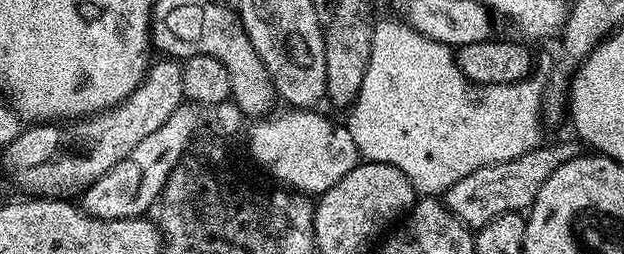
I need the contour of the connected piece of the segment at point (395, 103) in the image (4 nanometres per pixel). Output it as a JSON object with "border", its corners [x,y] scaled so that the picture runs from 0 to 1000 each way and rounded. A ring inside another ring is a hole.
{"border":[[[646,79],[615,83],[599,110],[593,248],[571,394],[556,433],[554,488],[567,579],[585,638],[623,646],[651,689],[673,768],[712,768],[734,705],[747,705],[766,657],[811,642],[843,610],[869,563],[865,492],[872,421],[873,307],[848,295],[824,327],[760,335],[731,260],[728,193],[649,98]]]}

